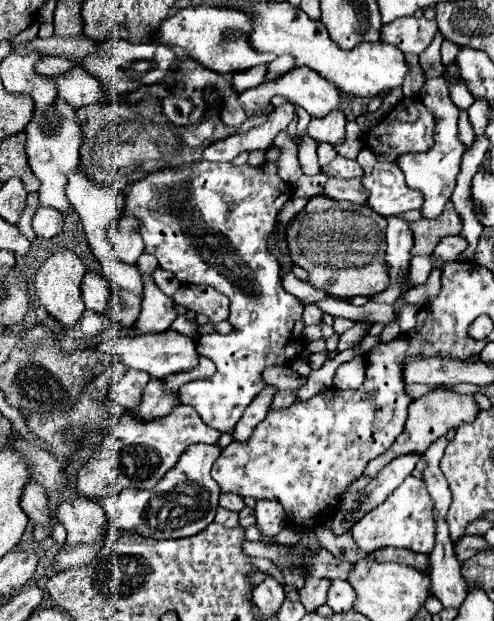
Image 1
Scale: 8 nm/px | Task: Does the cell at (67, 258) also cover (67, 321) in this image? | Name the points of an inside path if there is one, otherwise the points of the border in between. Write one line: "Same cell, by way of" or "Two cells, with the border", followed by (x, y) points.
Same cell, by way of (63, 304)

